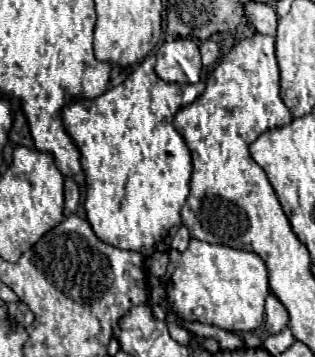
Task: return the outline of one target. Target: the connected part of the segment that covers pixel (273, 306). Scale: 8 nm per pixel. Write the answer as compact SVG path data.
M270 293L266 299L266 329L268 333L280 333L284 327L288 327L288 311L280 299Z

